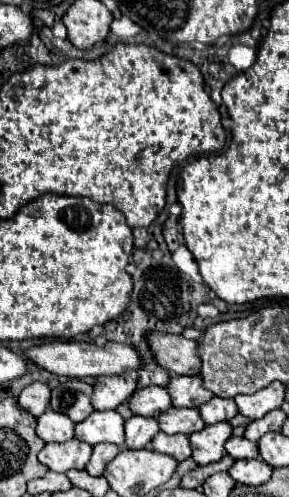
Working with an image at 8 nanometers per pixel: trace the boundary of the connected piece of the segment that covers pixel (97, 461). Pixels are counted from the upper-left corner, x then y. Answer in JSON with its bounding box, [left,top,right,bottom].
[86,444,120,476]

